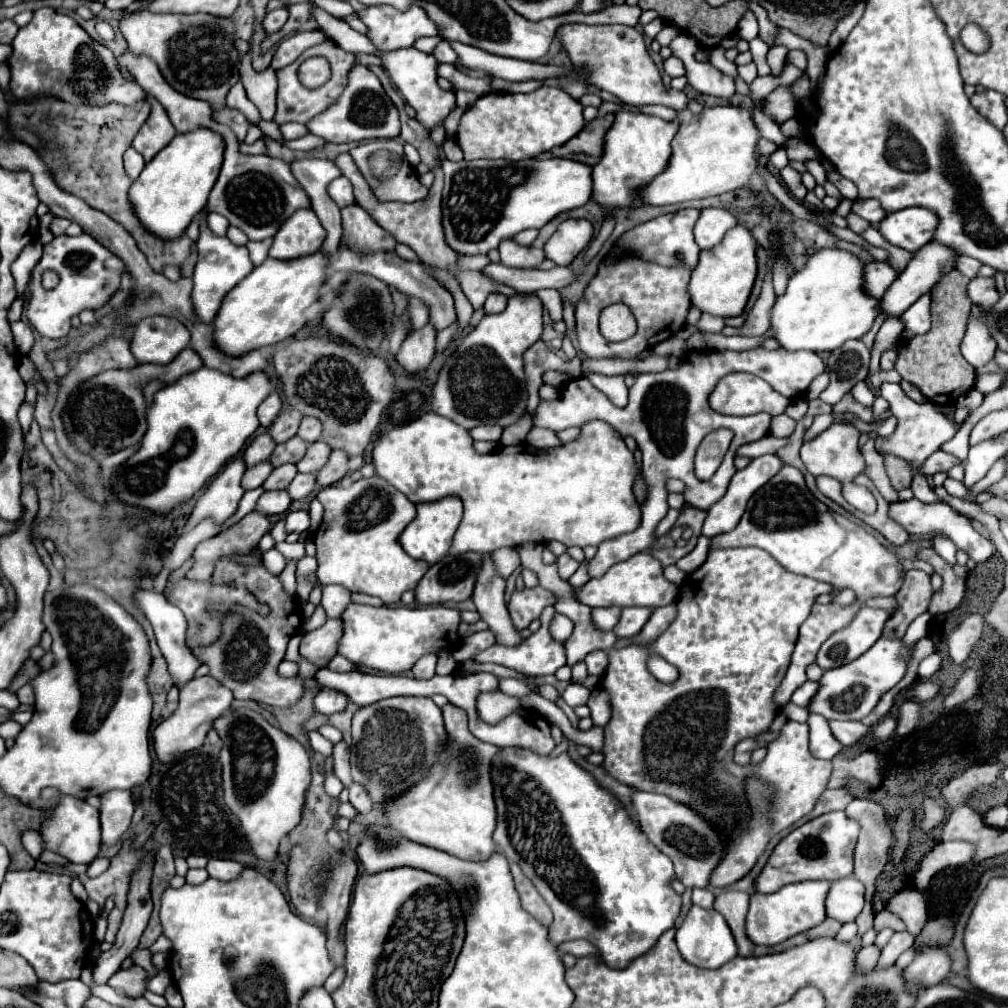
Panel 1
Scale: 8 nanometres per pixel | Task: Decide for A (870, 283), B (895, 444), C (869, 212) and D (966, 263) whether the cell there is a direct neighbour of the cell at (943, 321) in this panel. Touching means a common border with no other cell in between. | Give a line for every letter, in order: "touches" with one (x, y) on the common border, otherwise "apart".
A: apart
B: touches (930, 401)
C: apart
D: touches (962, 273)

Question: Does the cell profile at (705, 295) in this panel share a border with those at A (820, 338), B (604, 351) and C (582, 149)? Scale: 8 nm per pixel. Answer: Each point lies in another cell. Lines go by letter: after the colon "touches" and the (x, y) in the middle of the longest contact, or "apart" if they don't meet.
A: apart
B: touches (686, 288)
C: apart

